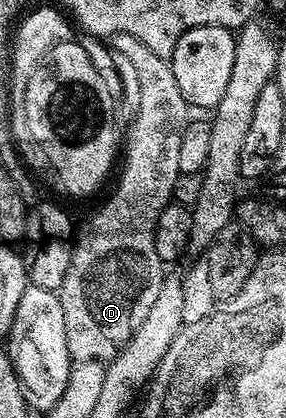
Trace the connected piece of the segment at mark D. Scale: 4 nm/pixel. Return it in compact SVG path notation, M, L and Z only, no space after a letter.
M130 33L111 36L110 47L117 56L120 54L122 58L128 59L132 66L132 75L140 86L140 104L128 127L128 140L122 143L124 168L120 171L120 184L105 201L104 208L94 212L81 231L79 228L74 239L70 268L58 288L67 349L75 362L110 361L142 325L158 297L166 278L166 267L156 251L156 222L165 207L173 202L172 190L181 174L178 169L178 145L182 145L182 133L186 133L190 122L188 102L178 90L178 80L174 78L174 69L169 60L158 57L158 53L142 45L138 37L130 37Z

